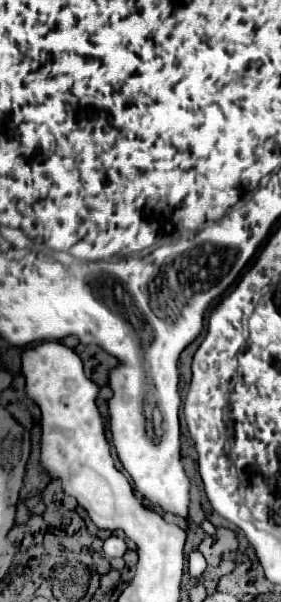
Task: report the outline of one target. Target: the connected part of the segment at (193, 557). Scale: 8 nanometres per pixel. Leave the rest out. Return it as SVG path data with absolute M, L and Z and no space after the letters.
M194 550L188 555L188 572L191 577L199 579L206 567L207 562L198 550Z

